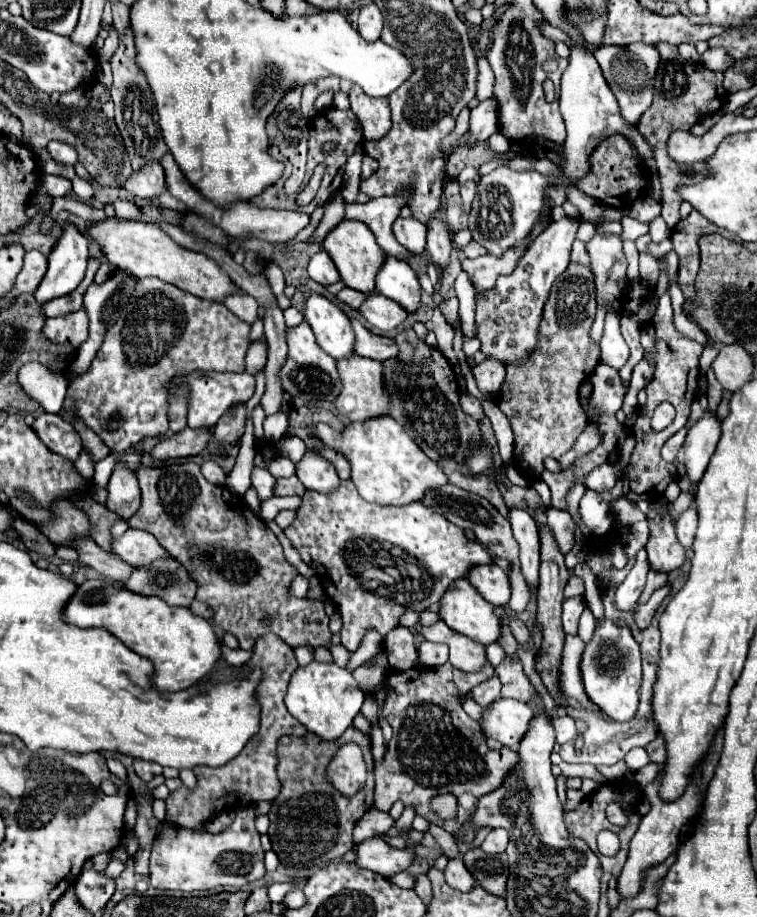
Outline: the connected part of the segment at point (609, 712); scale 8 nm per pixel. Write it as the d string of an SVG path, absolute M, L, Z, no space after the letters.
M602 618L594 630L594 638L586 642L580 660L582 684L588 698L614 722L630 720L638 710L638 686L642 682L640 650L630 628L622 620Z

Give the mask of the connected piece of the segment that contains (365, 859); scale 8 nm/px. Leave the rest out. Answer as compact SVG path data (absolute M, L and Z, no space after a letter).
M368 838L358 844L356 862L360 866L374 870L384 878L392 878L398 872L404 872L412 866L416 854L410 850L396 850L388 846L382 838Z

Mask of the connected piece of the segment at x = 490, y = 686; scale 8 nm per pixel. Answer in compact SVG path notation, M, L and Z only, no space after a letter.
M496 676L496 678L490 678L488 682L482 682L482 686L474 688L474 690L470 692L470 696L472 696L480 706L488 708L494 700L500 698L500 680L498 680L498 676Z

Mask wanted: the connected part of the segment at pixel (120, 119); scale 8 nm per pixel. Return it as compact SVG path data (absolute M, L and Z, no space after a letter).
M130 26L126 28L124 36L120 38L120 46L114 52L110 64L112 64L112 74L114 74L114 84L112 84L110 92L112 92L112 102L116 106L116 124L124 138L128 156L132 160L132 168L138 170L146 162L158 162L158 158L162 158L162 154L166 154L168 148L160 134L152 90L150 90L148 80L142 74L140 66L136 64L136 44L134 44L134 34L132 34Z

